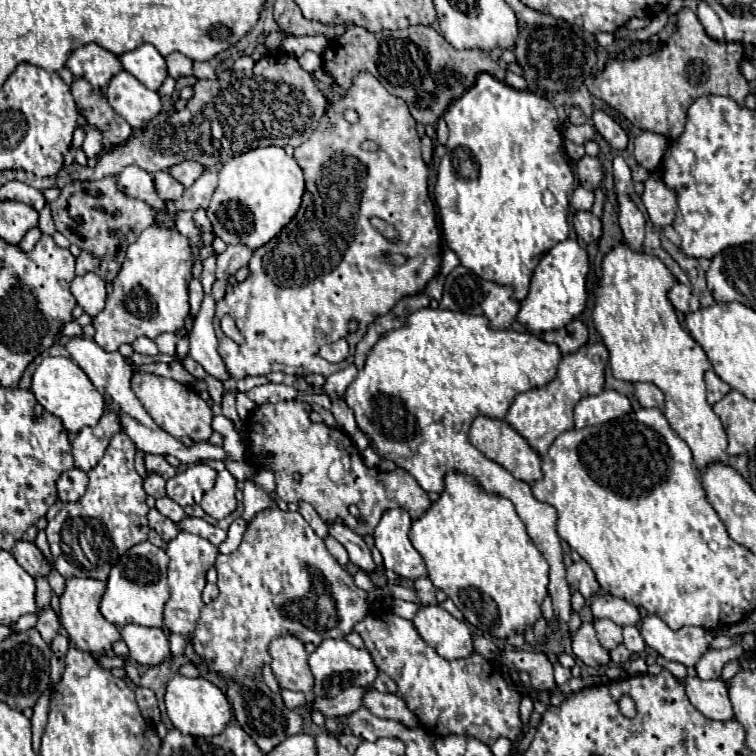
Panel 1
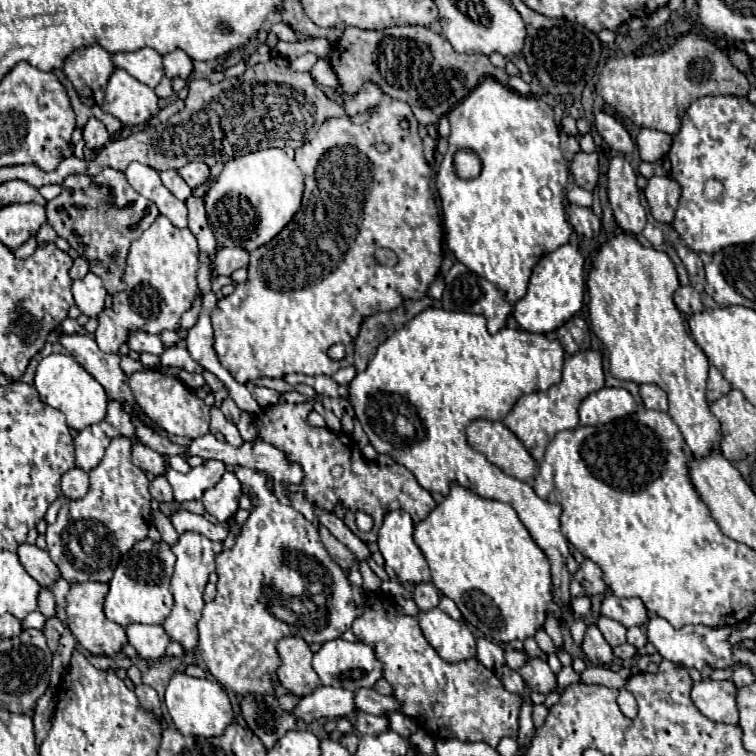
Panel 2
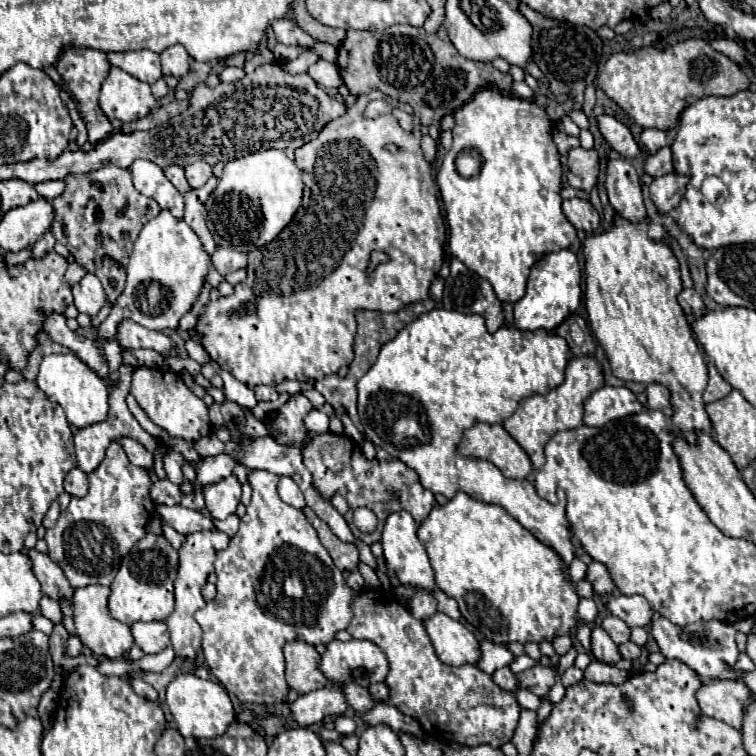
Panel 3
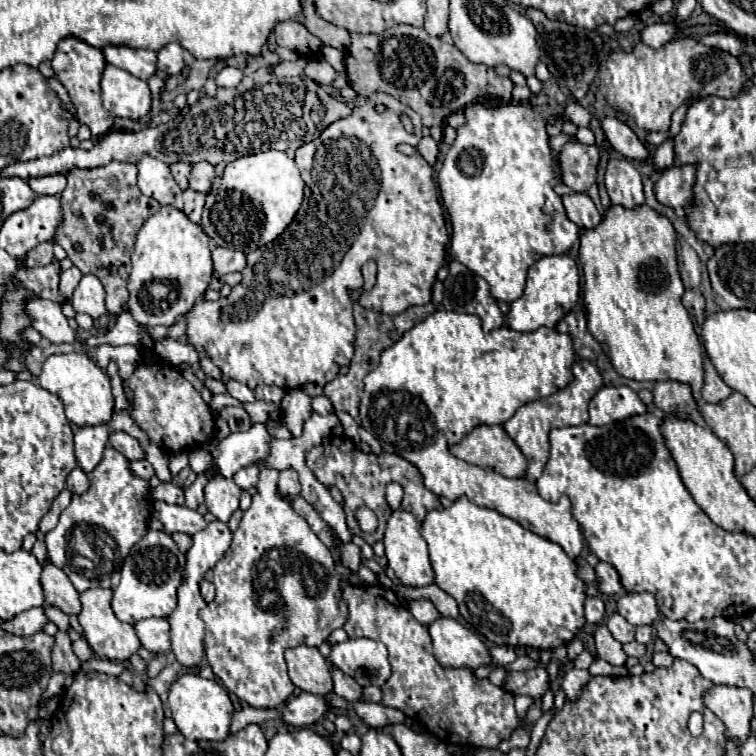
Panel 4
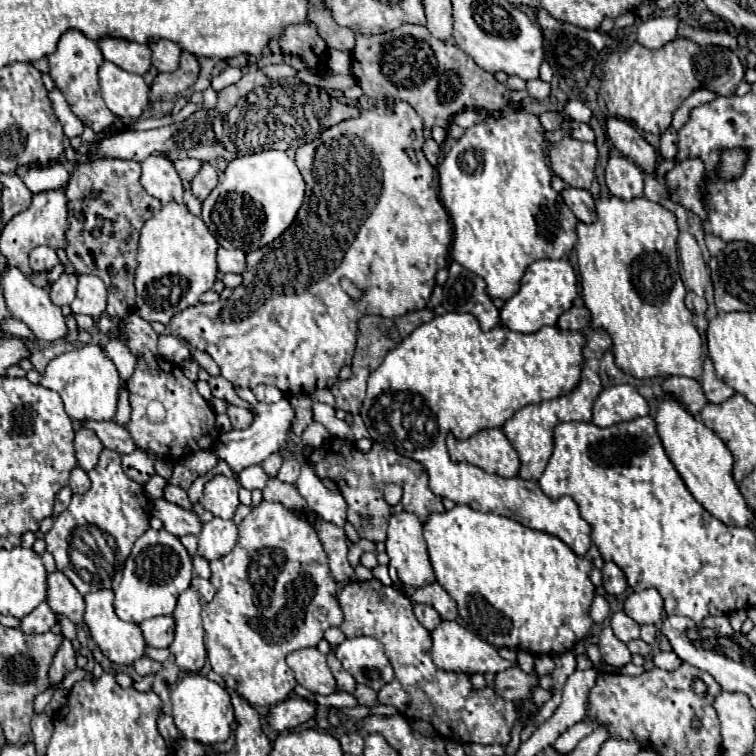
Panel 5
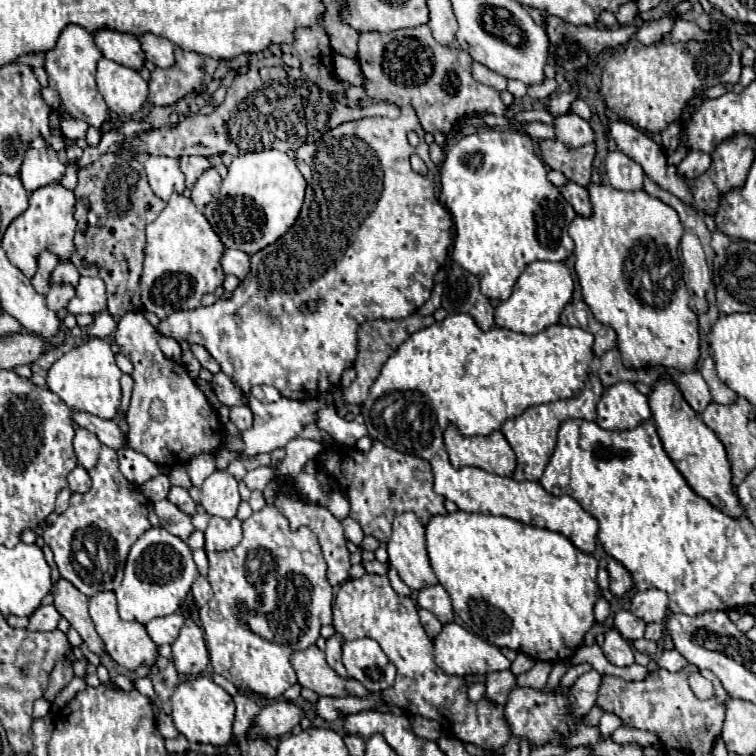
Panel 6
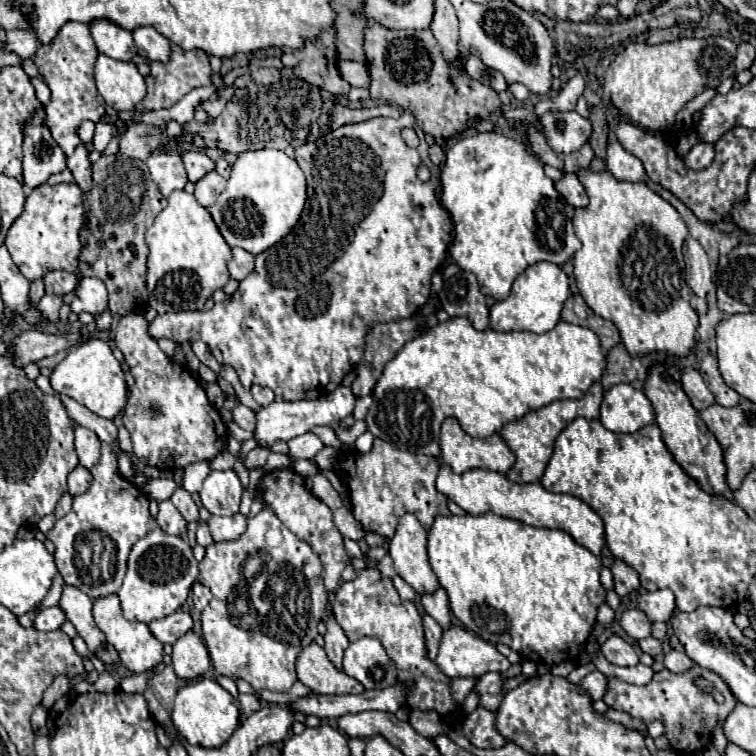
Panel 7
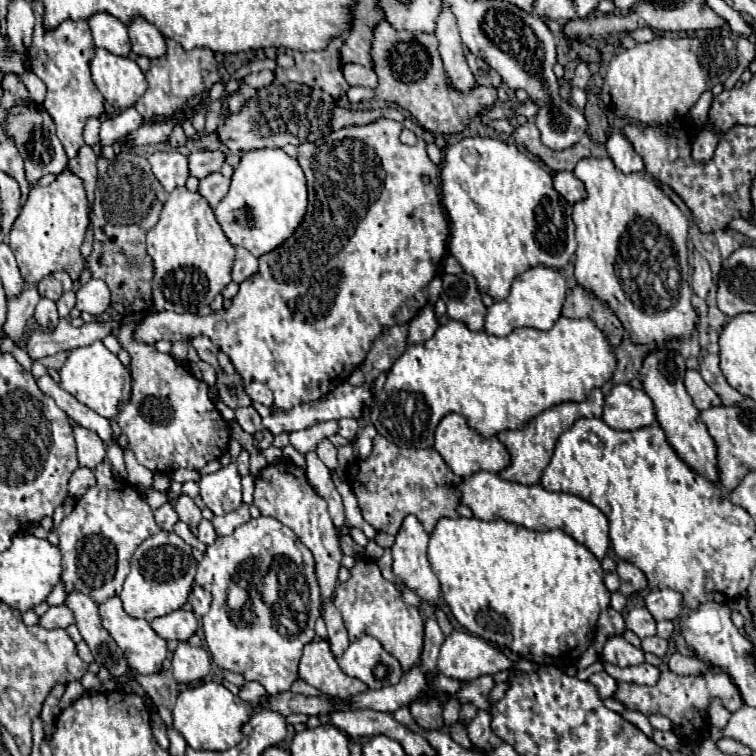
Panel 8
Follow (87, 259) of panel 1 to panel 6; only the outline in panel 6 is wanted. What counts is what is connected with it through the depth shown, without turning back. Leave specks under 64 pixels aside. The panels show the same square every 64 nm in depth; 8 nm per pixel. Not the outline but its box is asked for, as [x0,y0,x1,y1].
[46,286,74,312]

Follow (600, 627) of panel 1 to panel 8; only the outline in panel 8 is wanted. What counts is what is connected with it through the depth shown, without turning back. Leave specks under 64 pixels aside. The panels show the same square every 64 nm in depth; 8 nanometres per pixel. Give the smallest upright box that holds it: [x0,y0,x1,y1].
[626,608,656,638]

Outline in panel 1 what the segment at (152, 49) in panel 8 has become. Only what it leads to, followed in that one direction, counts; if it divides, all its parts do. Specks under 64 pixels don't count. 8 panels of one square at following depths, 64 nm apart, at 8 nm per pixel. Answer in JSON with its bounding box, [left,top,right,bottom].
[166,52,192,80]

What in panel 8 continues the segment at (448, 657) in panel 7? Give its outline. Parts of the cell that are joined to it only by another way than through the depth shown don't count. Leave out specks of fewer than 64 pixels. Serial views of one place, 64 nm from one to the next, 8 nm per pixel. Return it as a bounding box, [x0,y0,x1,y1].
[438,630,512,682]

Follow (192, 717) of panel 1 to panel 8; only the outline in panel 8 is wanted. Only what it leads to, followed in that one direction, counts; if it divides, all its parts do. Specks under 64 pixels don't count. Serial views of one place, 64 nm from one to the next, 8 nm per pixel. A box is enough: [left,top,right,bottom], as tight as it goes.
[172,682,262,750]

